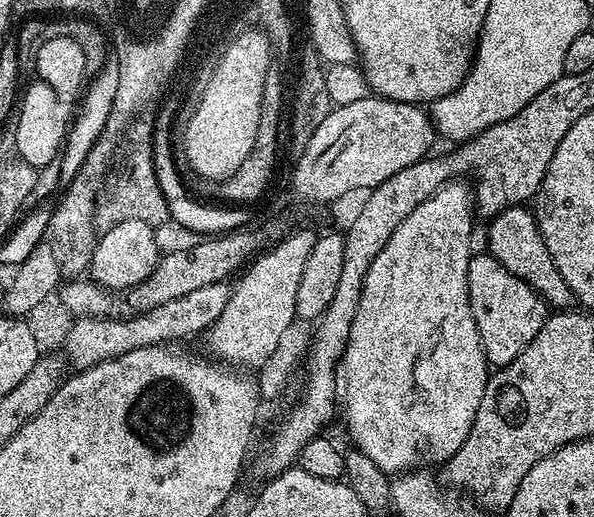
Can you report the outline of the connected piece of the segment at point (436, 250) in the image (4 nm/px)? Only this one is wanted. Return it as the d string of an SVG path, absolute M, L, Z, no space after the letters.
M451 180L441 186L435 194L428 196L428 200L416 204L416 208L412 208L412 212L404 216L400 228L396 228L396 232L388 236L388 244L380 248L380 256L376 256L376 260L372 260L368 268L368 276L360 292L360 304L356 308L356 316L352 320L352 328L346 341L346 353L340 363L341 377L346 377L346 426L350 429L351 440L354 441L351 443L387 476L401 476L407 471L425 467L425 462L446 463L460 448L460 444L468 440L468 432L472 432L480 400L484 400L486 381L491 376L468 296L468 264L472 257L470 241L474 238L476 198L471 187L464 183L462 180Z

